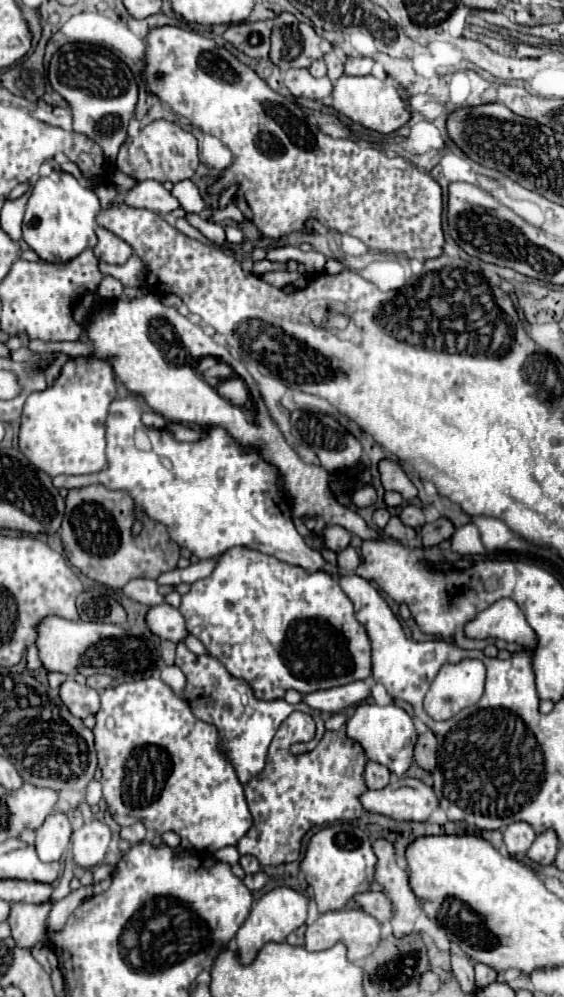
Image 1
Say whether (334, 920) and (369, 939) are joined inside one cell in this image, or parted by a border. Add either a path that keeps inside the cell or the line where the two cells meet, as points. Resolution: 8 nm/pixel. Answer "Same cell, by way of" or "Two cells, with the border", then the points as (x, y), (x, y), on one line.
Same cell, by way of (351, 935)

